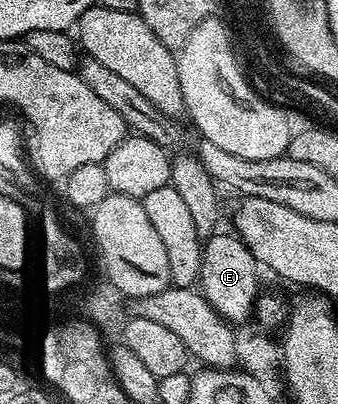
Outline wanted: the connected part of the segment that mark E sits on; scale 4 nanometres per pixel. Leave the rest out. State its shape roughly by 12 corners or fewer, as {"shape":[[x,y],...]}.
{"shape":[[238,235],[204,243],[201,292],[250,321],[261,265]]}

